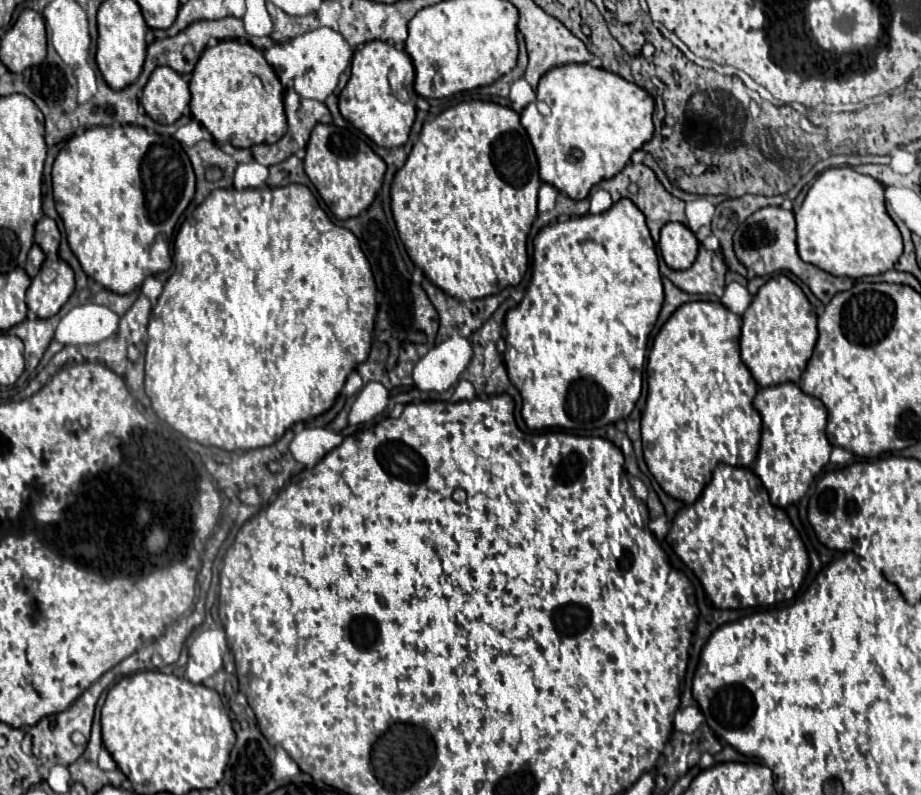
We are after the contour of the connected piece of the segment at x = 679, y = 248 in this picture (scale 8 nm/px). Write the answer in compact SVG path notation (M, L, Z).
M667 223L661 229L659 247L663 261L671 269L689 269L699 253L699 241L683 223Z

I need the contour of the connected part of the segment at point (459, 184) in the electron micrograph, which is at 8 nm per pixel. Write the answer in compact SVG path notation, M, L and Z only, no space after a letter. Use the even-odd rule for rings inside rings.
M469 101L469 103L459 103L455 107L445 109L443 113L439 113L435 119L427 121L419 133L417 143L413 145L405 165L395 173L395 179L391 183L391 211L393 211L393 219L399 231L399 237L407 249L407 255L411 257L411 261L425 273L425 277L439 289L443 289L443 293L451 293L451 297L455 297L457 301L473 301L479 297L487 297L487 295L495 295L499 291L503 291L505 287L511 285L519 285L519 281L523 279L527 265L529 265L529 257L527 257L527 235L531 231L531 223L537 217L537 191L541 187L541 179L539 179L539 167L537 167L537 159L531 147L531 141L523 129L523 125L519 123L519 115L511 109L511 107L503 107L497 103L487 103L487 101Z

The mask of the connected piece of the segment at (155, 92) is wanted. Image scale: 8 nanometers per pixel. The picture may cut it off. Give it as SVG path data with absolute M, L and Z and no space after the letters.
M157 67L143 87L141 105L153 121L171 125L181 117L189 105L189 99L189 85L183 77L171 67Z

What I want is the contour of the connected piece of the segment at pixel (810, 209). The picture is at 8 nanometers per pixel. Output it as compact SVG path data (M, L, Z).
M831 167L823 171L811 189L805 195L803 205L795 213L797 221L797 249L799 257L805 263L813 263L815 267L831 273L831 275L845 275L851 279L859 279L865 275L881 275L893 269L895 261L903 253L903 241L897 225L885 211L885 197L883 185L869 175L861 175L851 167Z

